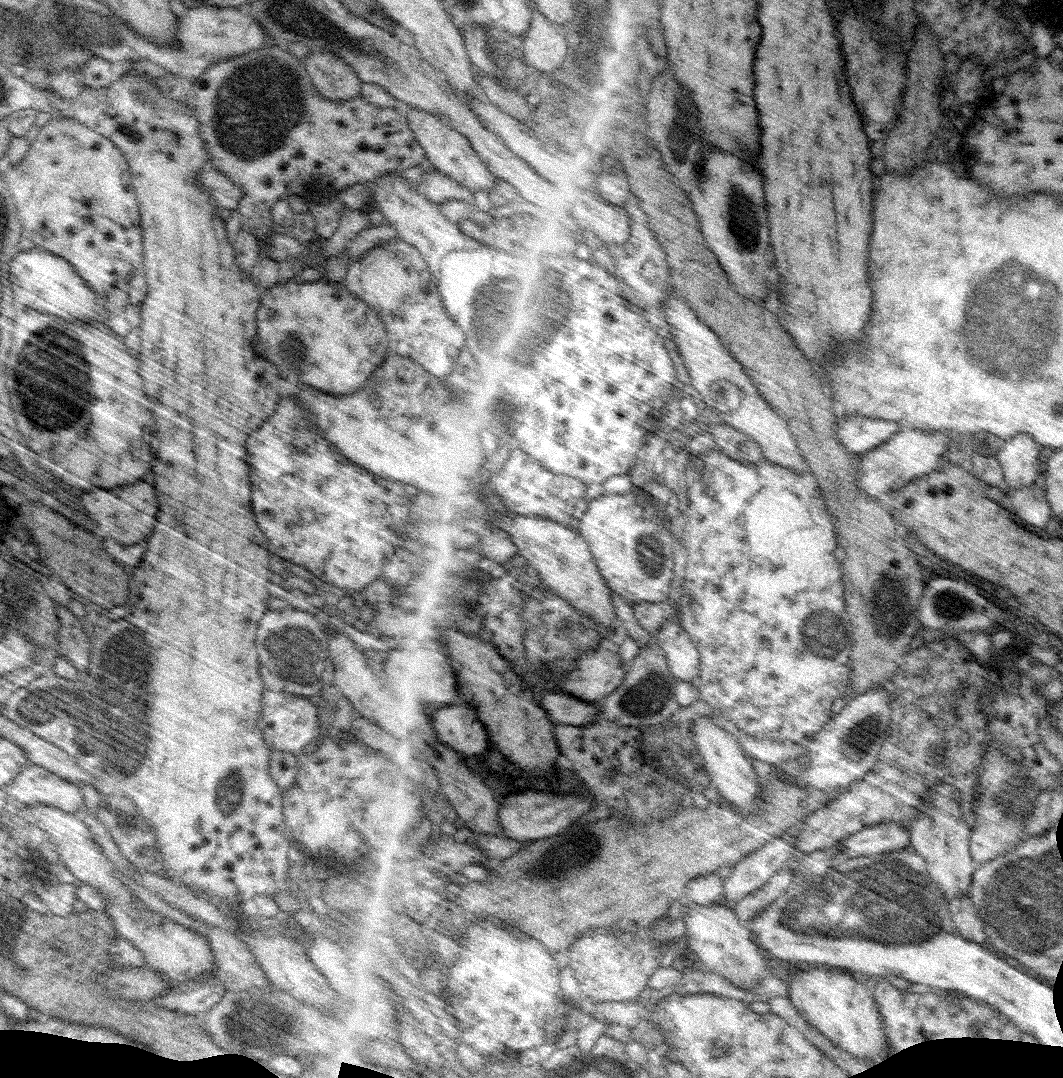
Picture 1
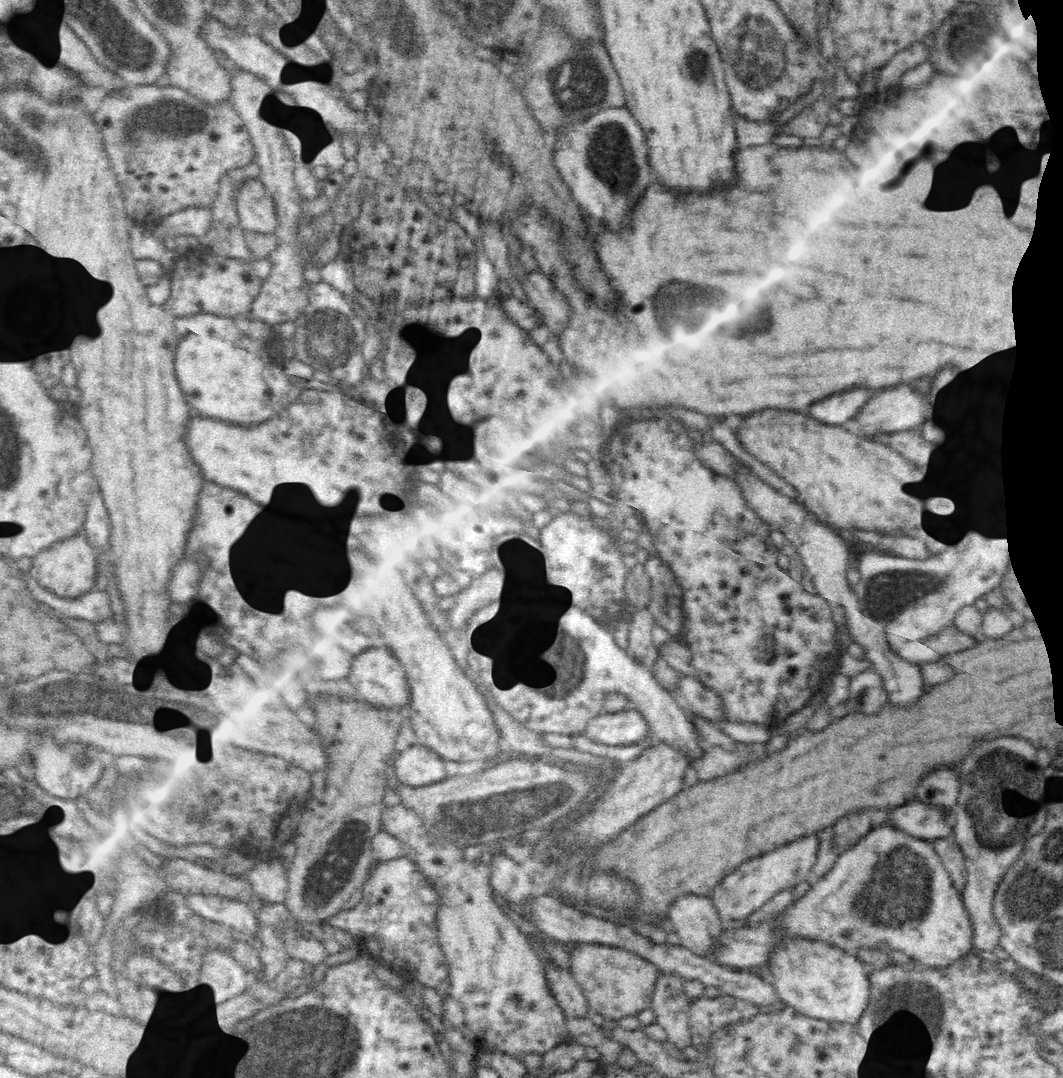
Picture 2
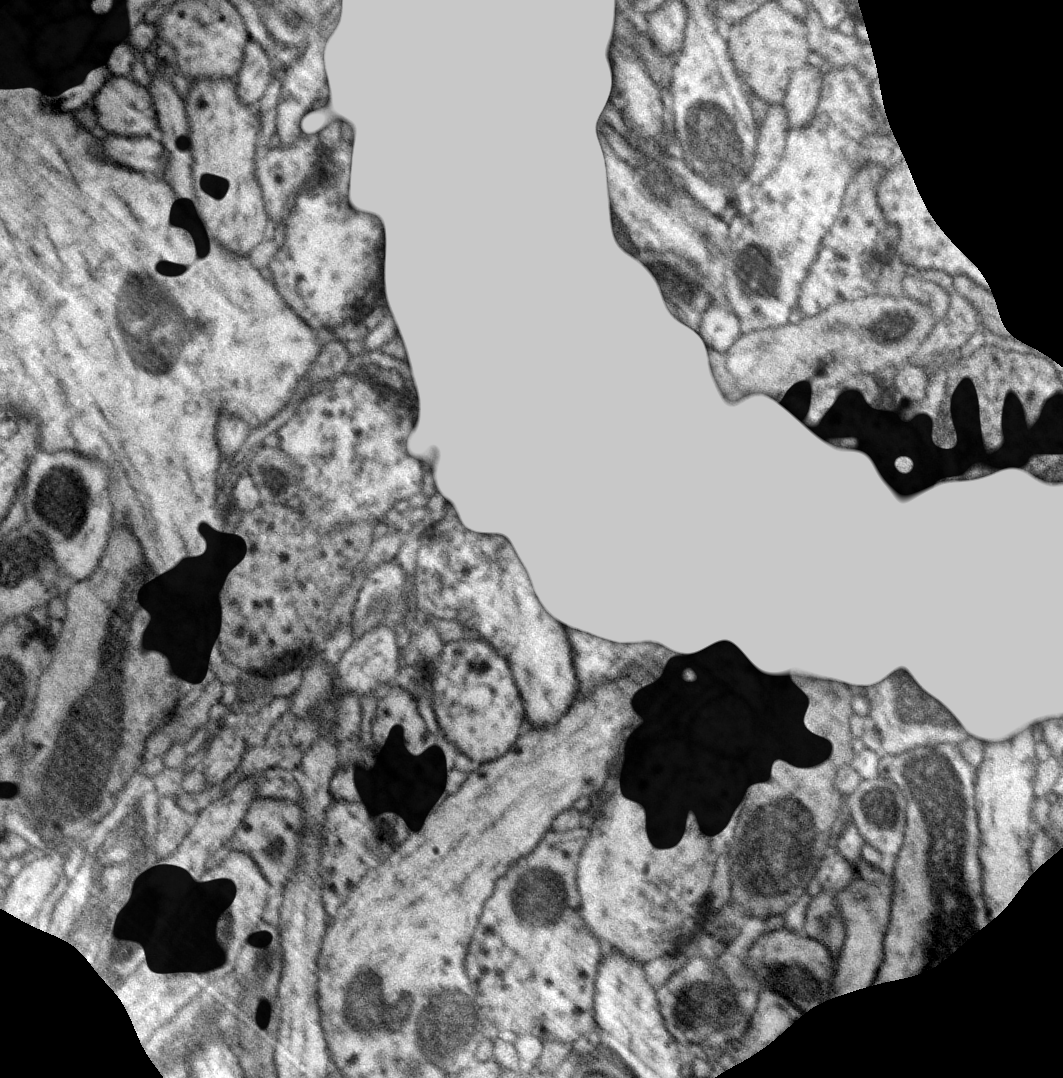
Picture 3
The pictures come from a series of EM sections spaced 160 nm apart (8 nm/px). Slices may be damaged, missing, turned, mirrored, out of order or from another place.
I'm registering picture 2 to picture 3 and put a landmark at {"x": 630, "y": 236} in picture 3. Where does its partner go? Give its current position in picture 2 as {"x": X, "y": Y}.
{"x": 536, "y": 751}

